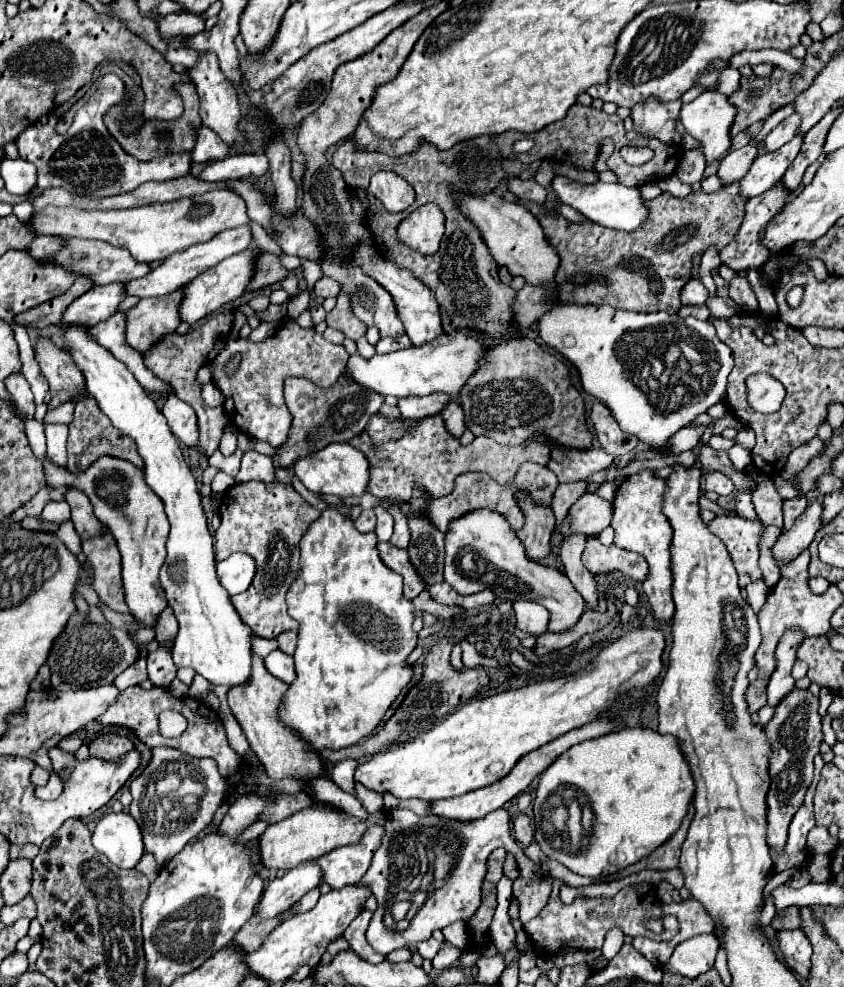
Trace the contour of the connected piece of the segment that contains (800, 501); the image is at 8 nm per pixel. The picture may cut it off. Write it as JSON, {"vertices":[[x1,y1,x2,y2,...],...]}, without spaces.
{"vertices":[[800,495,800,497,796,497,796,499,790,499,790,501,784,501,784,527,782,527,782,531,788,531,790,527,792,527,792,523,804,513,804,509,806,509,806,497,804,495]]}

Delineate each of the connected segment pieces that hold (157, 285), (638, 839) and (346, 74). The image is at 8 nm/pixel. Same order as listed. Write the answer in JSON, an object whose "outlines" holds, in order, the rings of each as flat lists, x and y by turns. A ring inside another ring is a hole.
{"outlines":[[[242,225,242,227,236,227,236,229,226,229,224,233,218,233,216,237,212,237,212,239,206,241,206,243,192,245,190,249,180,251,180,253,174,253,172,257,164,259,160,267,152,269,152,271,148,273,148,277,140,277,140,279,136,279,136,281,126,283,126,293,128,293,128,295,138,295,138,297,162,297,162,295,168,295,168,293,176,291,180,285,186,285,186,283,190,283,194,277,198,277,200,273,204,273,204,269,216,267,216,265,218,265,220,261,224,261,226,257,232,257,232,255,248,249,250,243,252,243,250,225]],[[624,727,590,741,582,741,562,753,540,775,540,787,533,801,536,817,534,839,546,857,560,861,578,875,594,879,616,873,648,857,654,849,668,841,680,827,696,793,696,781,680,745,682,743,674,735,662,735,644,727],[558,785,580,787,588,795,596,815,592,839,588,847,578,853,556,847,552,841,544,839,544,817,540,817,540,807]],[[442,1,430,9,424,9,416,17,408,19,402,27,394,29,388,37,384,37,372,51,368,51,366,55,362,55,354,61,340,65,340,69,336,69,336,73,334,73,332,91,328,93,326,101,314,113,310,113,298,127,298,147,306,157,306,169,304,169,304,177,302,177,300,211,308,221,314,223,320,239,324,241,324,257,320,259,322,273,340,283,342,293,346,293,352,301,354,315,360,321,364,321,368,327,376,325,380,329,382,337,396,337,396,335,404,333,404,327,398,317,392,295,384,287,380,287,378,281,374,281,370,275,366,275,360,265,354,263,352,253,356,253,358,245,362,245,364,241,370,241,370,231,368,231,366,223,352,213,350,197,348,197,348,189,342,179,342,173,332,163,326,161,326,151,330,145,338,143,340,139,344,139,346,135,352,135,356,131,364,111,370,107,370,103,374,99,376,89,396,77,396,73,400,71,402,63,406,61,408,53,412,51,412,47,418,41,418,37,422,35,422,31,446,9,446,5,448,5,448,1]]]}

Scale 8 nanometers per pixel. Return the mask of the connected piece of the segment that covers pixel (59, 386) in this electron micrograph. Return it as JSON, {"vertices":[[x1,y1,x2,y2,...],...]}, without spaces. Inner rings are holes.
{"vertices":[[40,337,36,341,34,357,54,395,54,401,48,403,50,409,66,403,76,393,86,393,84,377,82,377,80,369,76,369,76,365,72,365,72,359,68,357,68,353,58,349,48,337]]}

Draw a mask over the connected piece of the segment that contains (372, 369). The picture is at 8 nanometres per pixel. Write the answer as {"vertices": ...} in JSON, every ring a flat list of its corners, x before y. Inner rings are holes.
{"vertices":[[452,333,438,337,436,341,424,347,410,347,406,351,374,355,364,359,362,355,352,355,346,365,346,379,358,383,364,389,370,389,382,397,410,397,410,395,430,395,442,391,450,395,450,402,441,412,441,417,454,437,460,437,464,431,464,412,460,405,460,389,468,381,468,377,476,371,478,359,482,355,482,345,476,343,474,337,466,337,464,333],[394,369,394,371,390,371]]}

